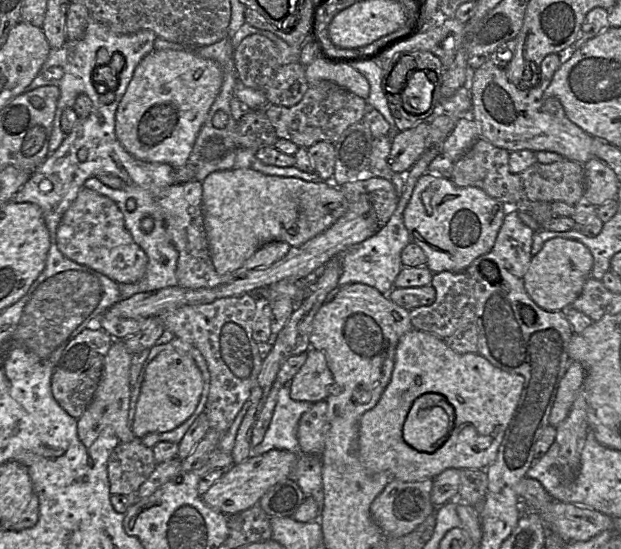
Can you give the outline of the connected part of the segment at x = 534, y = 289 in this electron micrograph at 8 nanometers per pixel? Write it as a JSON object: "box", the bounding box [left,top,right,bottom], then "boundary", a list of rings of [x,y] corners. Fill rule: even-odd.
{"box":[524,238,593,310],"boundary":[[[552,238],[532,256],[524,276],[525,289],[542,309],[566,310],[582,292],[584,283],[591,276],[592,267],[593,255],[583,243],[569,238]]]}

